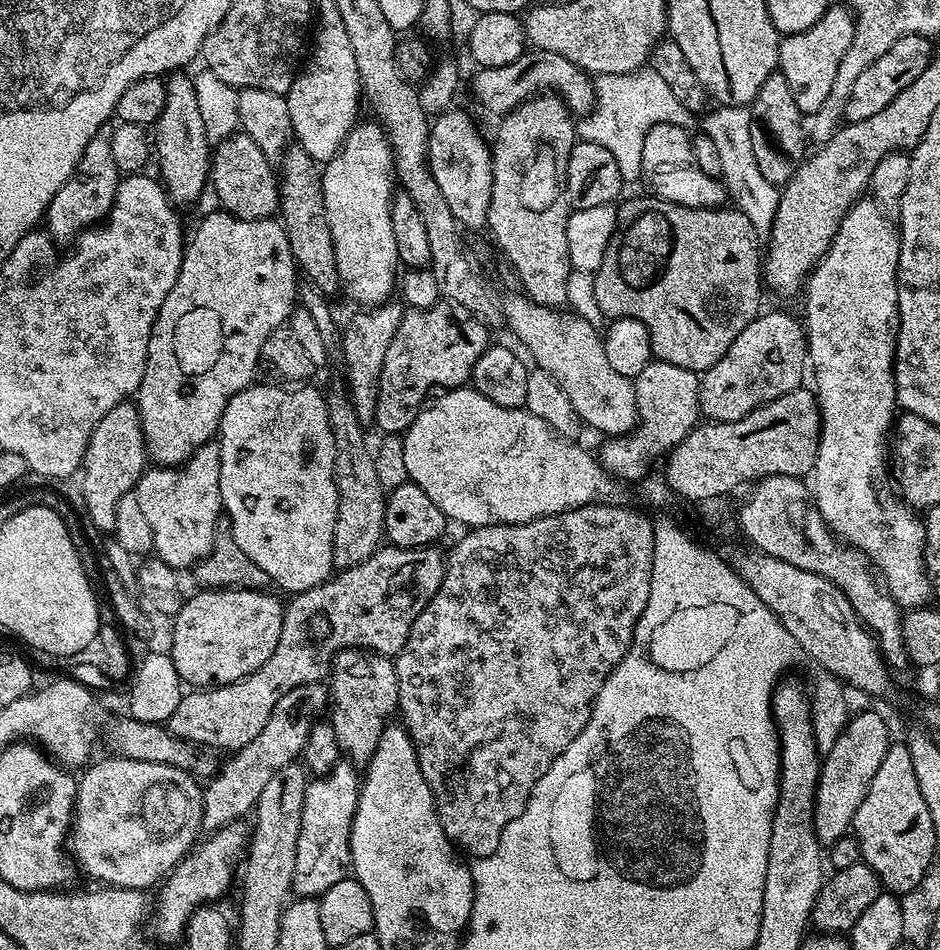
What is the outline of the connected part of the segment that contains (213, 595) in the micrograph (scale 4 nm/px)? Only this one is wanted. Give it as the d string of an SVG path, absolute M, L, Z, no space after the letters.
M214 588L211 590L197 591L197 596L189 595L185 599L184 604L178 610L178 614L171 621L172 624L172 648L170 647L170 655L174 666L178 670L181 681L185 685L191 686L193 689L223 689L225 685L238 682L240 679L246 678L250 674L254 674L254 670L258 670L265 662L266 658L270 658L270 654L274 654L274 646L278 646L278 634L282 634L282 622L286 615L286 609L280 605L280 600L276 596L271 596L271 591L265 590L246 590L245 588Z

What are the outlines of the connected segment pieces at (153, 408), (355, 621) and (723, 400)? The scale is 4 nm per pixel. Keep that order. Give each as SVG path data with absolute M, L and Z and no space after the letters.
M215 210L196 228L196 233L191 233L184 250L184 261L180 267L178 278L174 282L174 290L166 294L166 302L162 302L162 310L158 310L158 318L152 327L150 334L150 346L146 358L146 370L142 374L140 391L135 397L134 403L140 409L142 418L142 430L144 431L144 444L148 448L149 457L160 466L179 466L188 460L194 453L209 443L219 433L220 419L230 402L236 394L253 383L252 375L256 372L256 363L261 363L260 351L270 338L270 334L276 328L283 328L289 323L288 315L296 304L296 280L298 281L298 269L296 260L288 245L288 239L284 233L284 226L279 219L269 218L267 220L243 220L223 210Z
M381 546L376 549L376 553L370 558L363 561L361 564L355 564L353 568L341 571L335 578L329 579L323 585L322 593L324 592L324 608L322 608L322 615L333 626L340 626L344 624L344 641L342 641L345 648L365 648L368 652L377 652L380 656L387 656L395 658L396 655L404 649L408 641L410 630L414 626L414 622L418 618L418 614L422 614L422 610L426 610L426 606L434 598L434 594L438 594L438 586L442 586L442 578L444 577L444 570L446 567L446 556L442 551L439 552L439 547L429 546L426 548L393 548L391 546Z
M761 311L730 350L700 376L700 411L709 421L738 422L756 408L783 401L804 380L809 363L806 328L788 312Z

